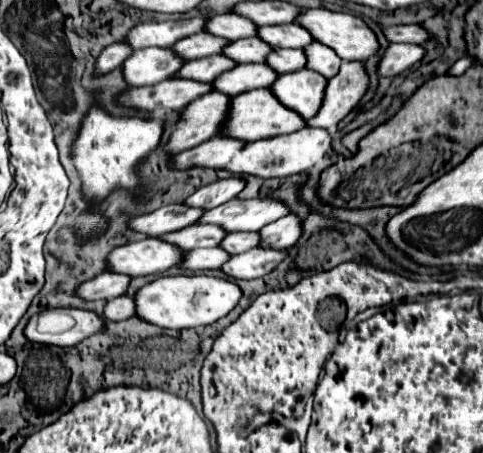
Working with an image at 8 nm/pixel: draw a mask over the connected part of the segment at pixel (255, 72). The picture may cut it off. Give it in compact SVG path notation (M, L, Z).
M249 63L237 65L237 69L229 69L229 73L221 73L221 77L213 79L213 87L219 93L229 93L229 97L235 97L251 89L271 87L275 79L277 73L265 63Z

